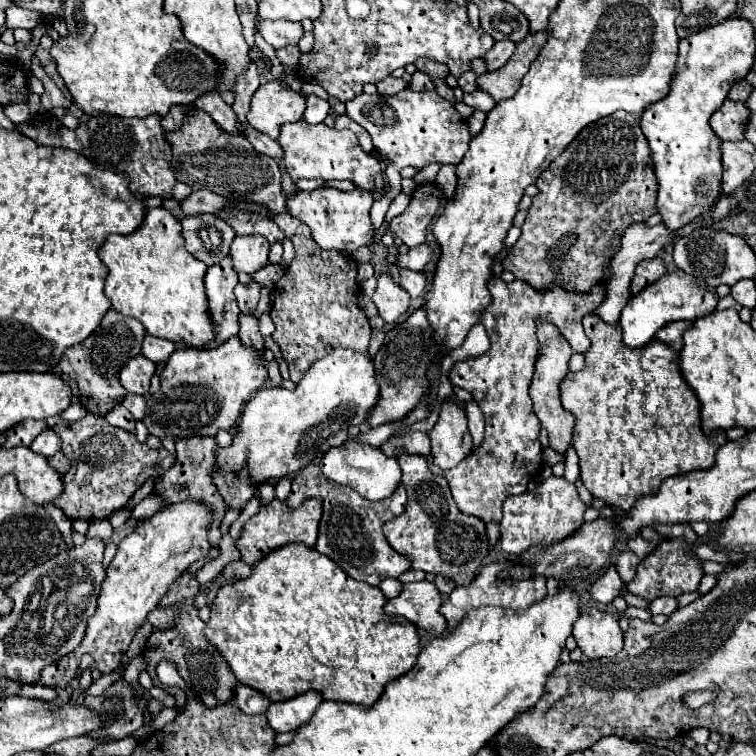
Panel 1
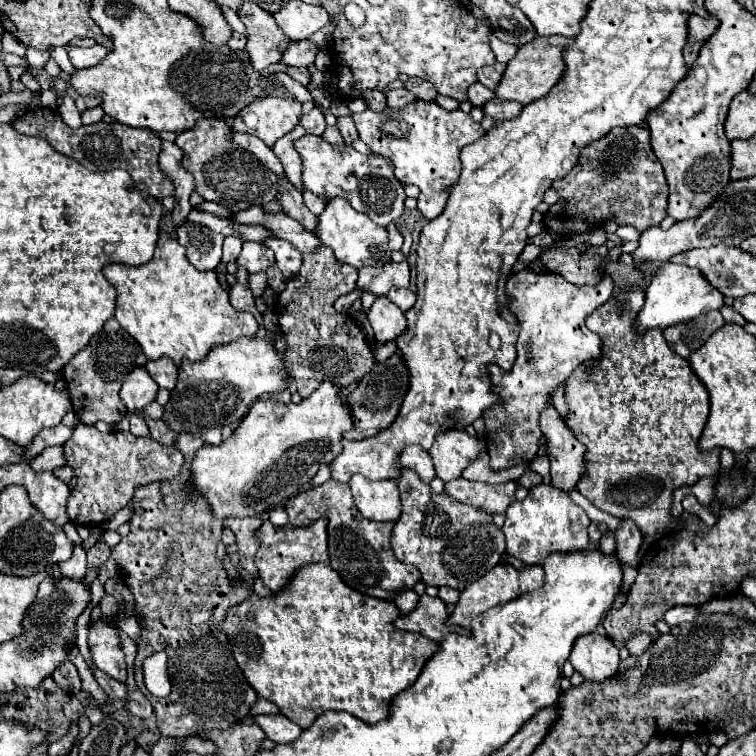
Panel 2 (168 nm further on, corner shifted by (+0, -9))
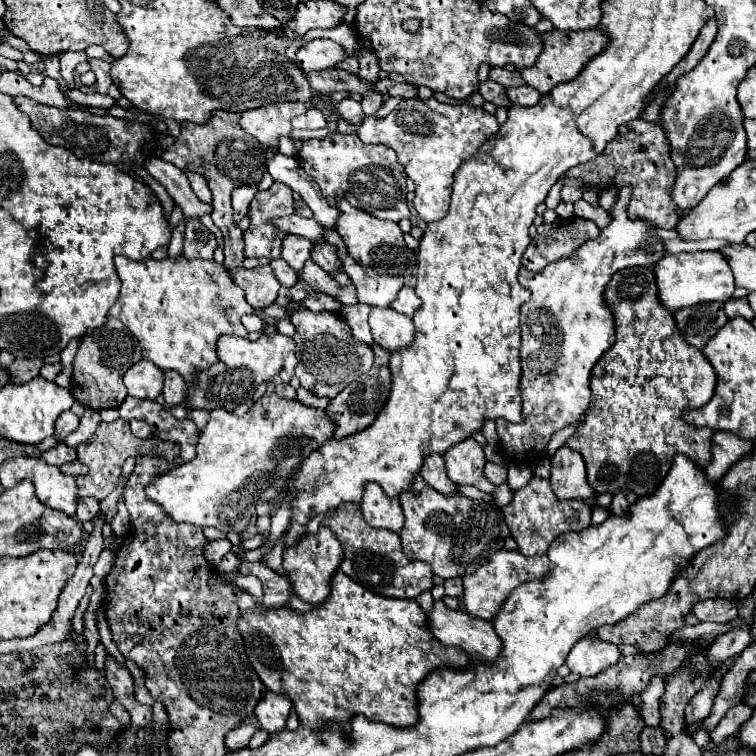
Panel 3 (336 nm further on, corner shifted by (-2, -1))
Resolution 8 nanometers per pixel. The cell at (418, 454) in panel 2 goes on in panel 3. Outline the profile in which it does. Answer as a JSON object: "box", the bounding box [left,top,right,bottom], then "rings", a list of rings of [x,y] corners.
{"box":[420,454,456,494],"rings":[[[428,454],[424,460],[424,468],[420,468],[420,476],[438,492],[452,494],[456,492],[456,484],[448,480],[446,468],[444,468],[444,458],[440,454]]]}

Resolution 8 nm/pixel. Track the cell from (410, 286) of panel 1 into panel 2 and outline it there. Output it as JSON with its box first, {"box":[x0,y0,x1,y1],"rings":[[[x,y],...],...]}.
{"box":[388,288,416,312],"rings":[[[402,288],[402,290],[390,290],[390,292],[388,292],[388,300],[394,302],[402,312],[406,312],[406,310],[410,310],[410,308],[414,306],[416,294],[414,294],[412,290],[408,290],[408,288]]]}

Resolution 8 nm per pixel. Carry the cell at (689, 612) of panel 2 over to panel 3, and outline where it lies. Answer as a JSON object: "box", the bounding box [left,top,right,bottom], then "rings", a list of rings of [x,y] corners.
{"box":[690,600,738,622],"rings":[[[700,600],[690,608],[690,614],[694,614],[700,622],[712,620],[712,622],[728,622],[738,616],[736,612],[736,600]]]}

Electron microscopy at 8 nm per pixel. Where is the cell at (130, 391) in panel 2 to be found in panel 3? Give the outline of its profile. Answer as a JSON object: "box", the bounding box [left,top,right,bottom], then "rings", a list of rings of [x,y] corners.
{"box":[124,360,164,400],"rings":[[[148,360],[136,362],[124,374],[124,386],[128,390],[128,396],[156,400],[162,394],[162,384],[164,384],[162,376],[164,372],[156,368],[156,364]]]}

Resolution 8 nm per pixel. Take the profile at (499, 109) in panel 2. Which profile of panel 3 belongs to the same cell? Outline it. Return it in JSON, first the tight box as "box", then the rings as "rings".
{"box":[506,86,540,106],"rings":[[[530,86],[506,88],[506,96],[512,106],[534,106],[540,100],[540,92]]]}

